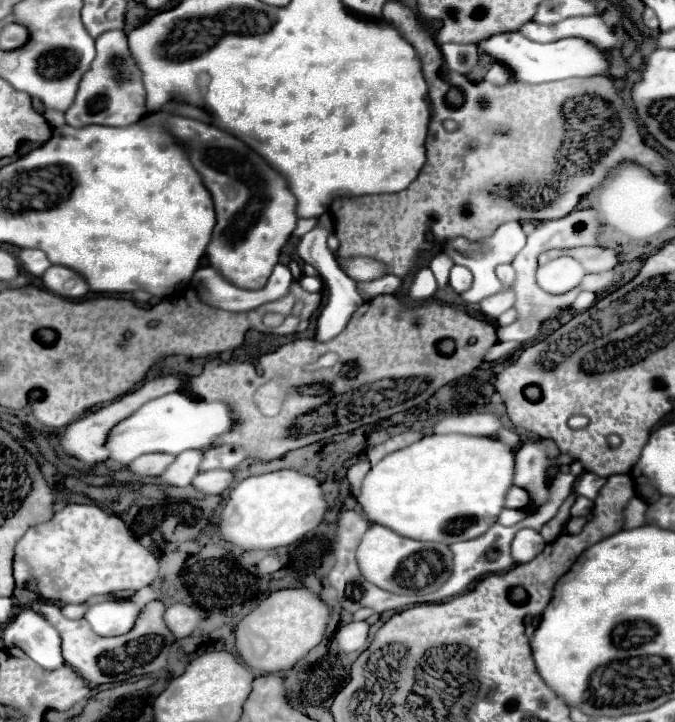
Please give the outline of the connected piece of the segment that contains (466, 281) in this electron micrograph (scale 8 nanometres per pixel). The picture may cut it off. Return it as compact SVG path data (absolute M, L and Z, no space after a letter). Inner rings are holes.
M453 266L451 274L449 274L449 284L457 294L463 294L465 290L471 288L473 282L473 274L465 268L465 266Z

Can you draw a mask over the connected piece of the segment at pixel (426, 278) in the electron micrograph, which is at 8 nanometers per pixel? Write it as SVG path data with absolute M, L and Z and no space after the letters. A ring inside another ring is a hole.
M419 268L413 276L411 288L409 288L409 300L411 302L425 302L431 300L433 294L437 290L437 282L435 276L429 268Z

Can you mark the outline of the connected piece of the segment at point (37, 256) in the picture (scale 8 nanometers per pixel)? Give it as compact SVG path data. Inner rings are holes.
M21 250L17 258L21 262L21 268L31 276L41 276L51 266L47 254L41 250Z

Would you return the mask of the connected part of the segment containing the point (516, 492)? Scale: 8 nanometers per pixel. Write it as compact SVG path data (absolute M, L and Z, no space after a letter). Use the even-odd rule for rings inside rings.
M513 486L513 488L509 490L507 502L505 502L507 508L517 508L517 510L521 510L521 508L527 508L529 504L531 504L531 498L529 498L529 494L527 494L523 488Z

